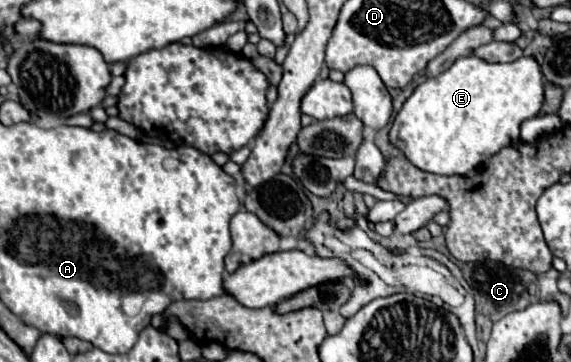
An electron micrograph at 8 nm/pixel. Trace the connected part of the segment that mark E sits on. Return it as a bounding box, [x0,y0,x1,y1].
[389,55,543,175]

